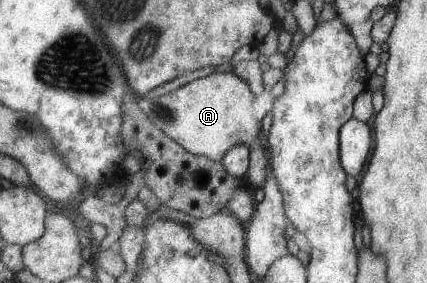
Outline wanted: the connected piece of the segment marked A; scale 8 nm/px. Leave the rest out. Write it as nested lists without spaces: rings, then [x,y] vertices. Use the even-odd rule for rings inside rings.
[[[234,72],[210,73],[200,80],[194,79],[176,92],[152,100],[143,96],[138,98],[143,111],[160,130],[188,152],[213,161],[222,161],[231,148],[248,145],[254,138],[259,138],[262,120],[256,120],[252,114],[254,100],[255,91]]]

